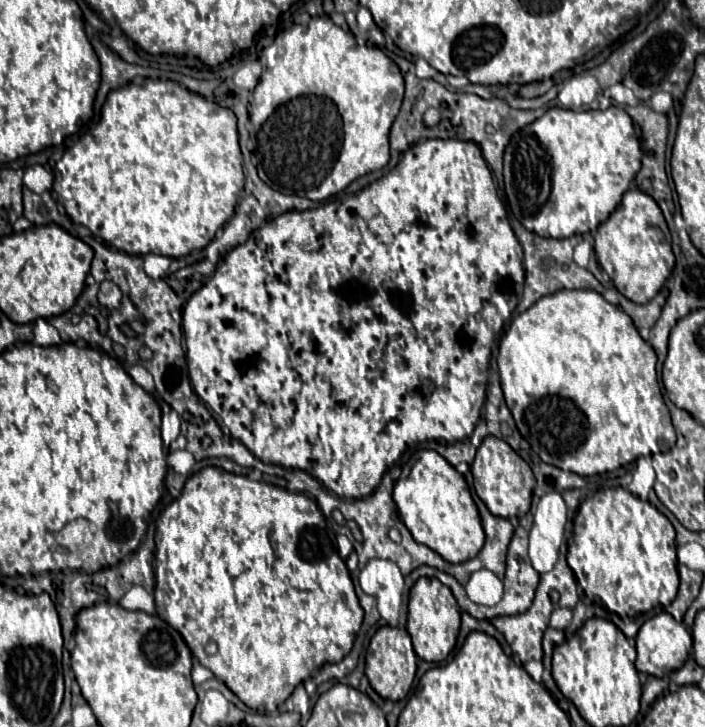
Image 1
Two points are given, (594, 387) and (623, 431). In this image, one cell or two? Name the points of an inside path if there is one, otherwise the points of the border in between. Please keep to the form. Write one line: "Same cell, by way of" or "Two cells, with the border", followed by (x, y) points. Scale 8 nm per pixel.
Same cell, by way of (621, 431)

